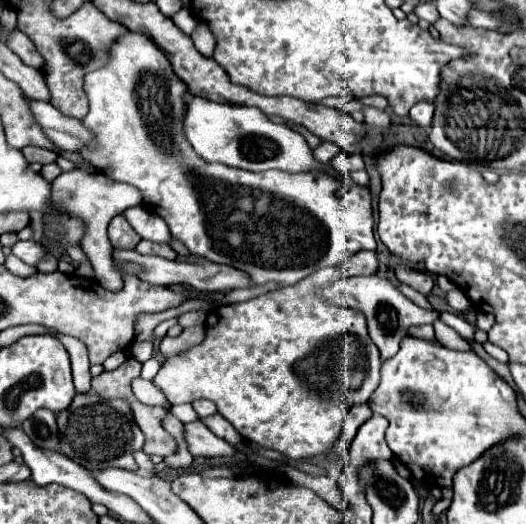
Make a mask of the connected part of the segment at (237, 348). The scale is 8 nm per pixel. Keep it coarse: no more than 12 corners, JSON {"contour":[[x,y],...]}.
{"contour":[[317,271],[213,309],[153,383],[243,439],[329,451],[379,385]]}

